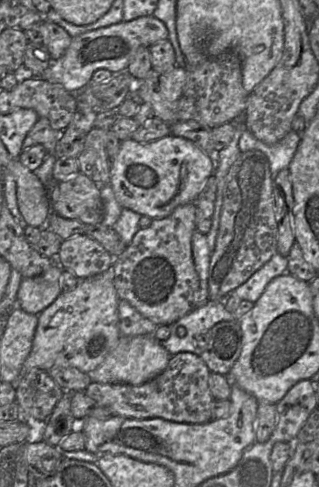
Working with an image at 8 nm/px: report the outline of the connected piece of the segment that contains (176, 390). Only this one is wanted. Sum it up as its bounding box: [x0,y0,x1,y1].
[85,352,214,424]

